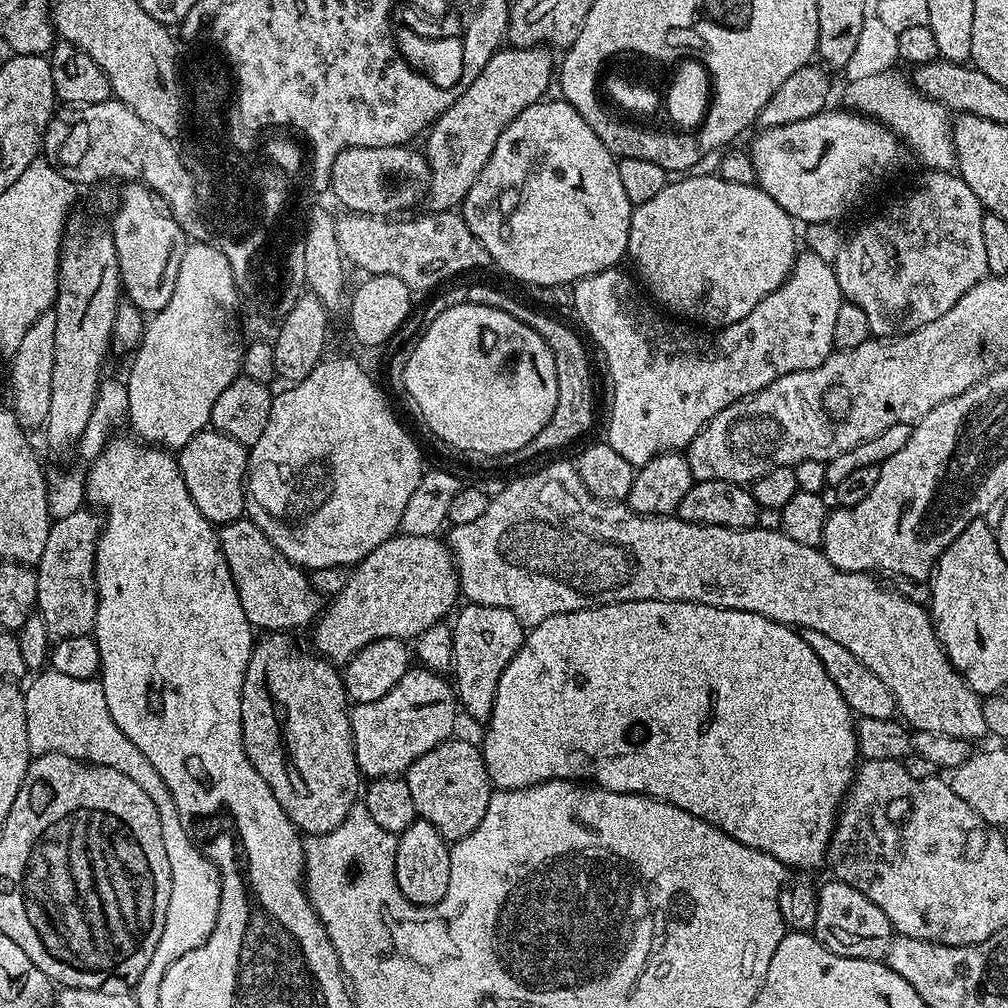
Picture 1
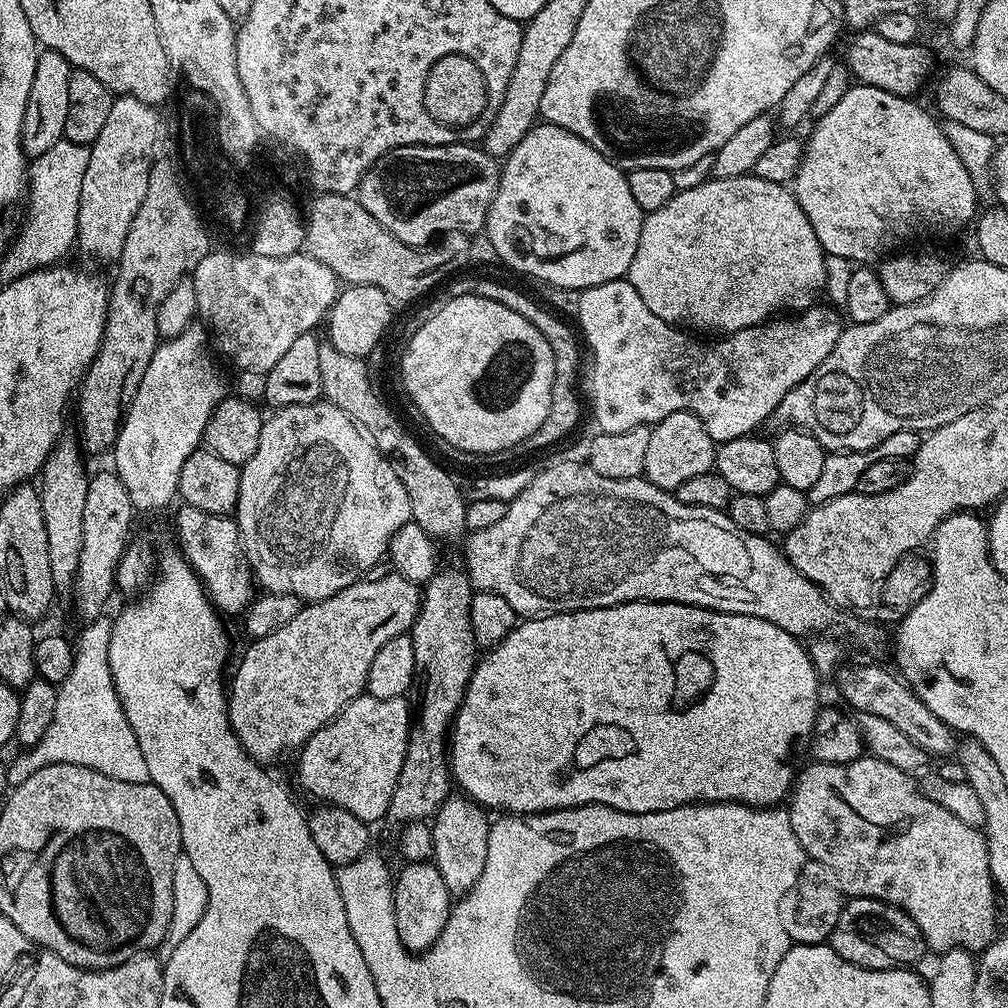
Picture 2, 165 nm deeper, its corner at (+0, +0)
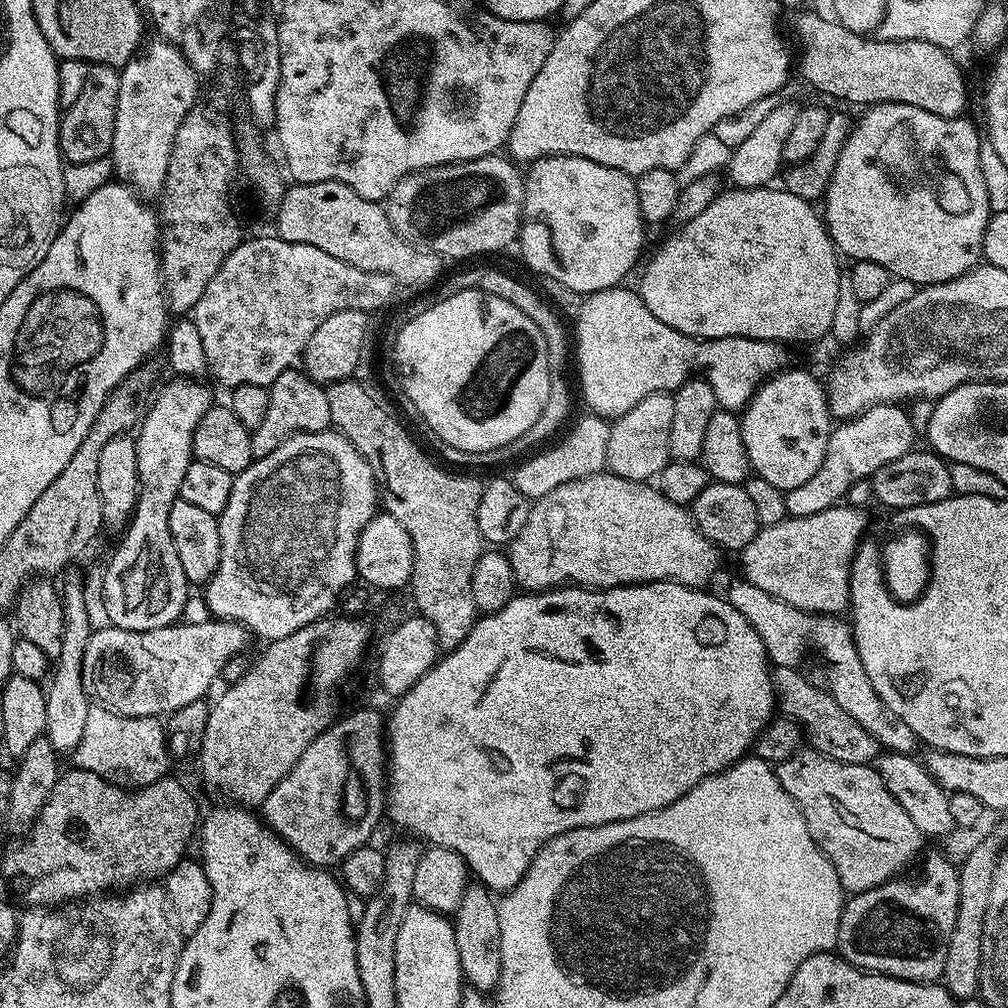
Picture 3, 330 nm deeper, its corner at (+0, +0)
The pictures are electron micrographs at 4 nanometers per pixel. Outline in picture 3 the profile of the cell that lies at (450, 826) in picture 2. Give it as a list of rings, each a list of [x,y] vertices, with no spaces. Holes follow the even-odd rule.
[[[472,882],[465,888],[454,913],[458,958],[462,962],[465,981],[475,991],[485,994],[491,993],[500,982],[500,931],[497,907],[493,893],[483,884]]]

